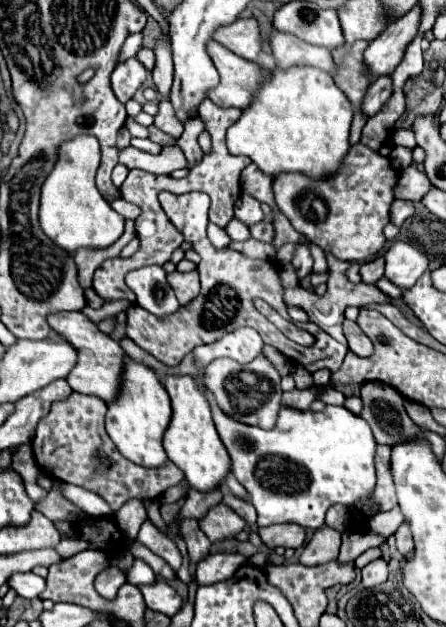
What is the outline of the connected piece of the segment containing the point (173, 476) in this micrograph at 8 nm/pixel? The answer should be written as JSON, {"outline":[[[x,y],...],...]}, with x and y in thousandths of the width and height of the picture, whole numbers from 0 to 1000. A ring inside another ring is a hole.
{"outline":[[[164,625],[150,638],[123,641],[114,657],[87,670],[83,692],[70,705],[87,746],[128,766],[150,766],[155,772],[173,772],[222,788],[244,804],[253,820],[294,794],[357,794],[379,775],[392,775],[415,762],[383,734],[357,746],[321,746],[294,740],[280,727],[267,727],[267,718],[249,708],[249,699],[231,679],[235,657],[240,644],[217,632]]]}

